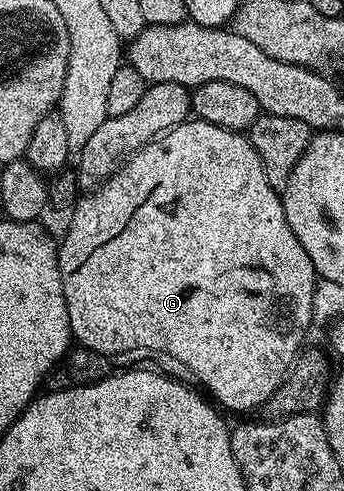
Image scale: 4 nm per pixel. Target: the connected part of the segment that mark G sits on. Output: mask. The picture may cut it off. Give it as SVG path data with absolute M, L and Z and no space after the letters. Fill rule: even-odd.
M188 118L186 123L171 128L162 137L144 145L98 189L84 194L76 202L69 218L71 224L63 235L63 243L61 239L58 244L59 268L71 334L78 346L108 357L127 355L130 351L155 351L159 355L172 355L174 359L181 361L181 365L190 374L192 371L207 386L206 394L220 408L251 411L254 407L262 408L271 400L273 393L277 393L277 389L295 366L296 359L305 347L303 338L306 337L307 330L313 327L313 293L317 276L313 261L309 261L309 253L301 249L297 233L293 233L293 229L289 229L289 221L285 221L280 192L269 185L265 165L261 165L261 157L257 157L246 134L209 125L203 119Z

